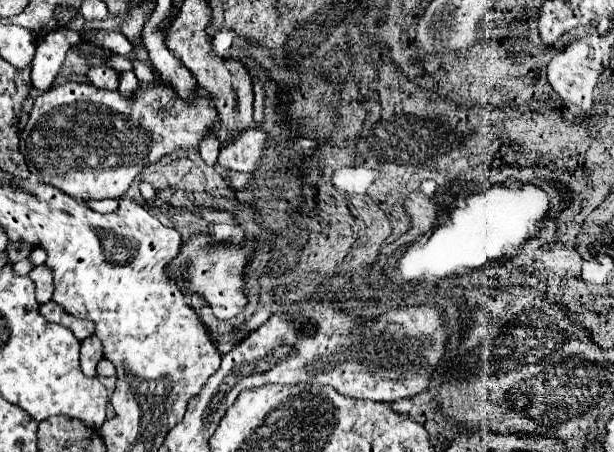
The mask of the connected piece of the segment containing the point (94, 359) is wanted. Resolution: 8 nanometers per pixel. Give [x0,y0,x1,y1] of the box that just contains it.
[79,336,103,376]

